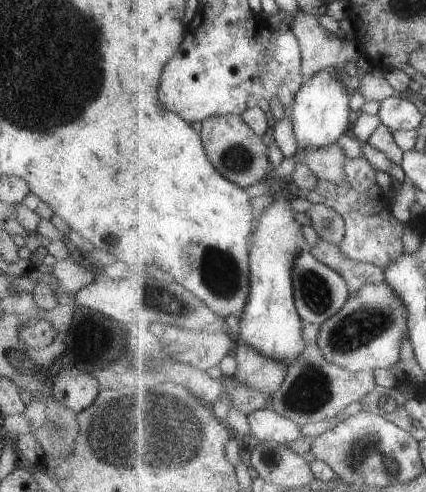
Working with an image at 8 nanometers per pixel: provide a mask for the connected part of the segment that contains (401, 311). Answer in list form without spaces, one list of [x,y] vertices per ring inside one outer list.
[[[387,282],[379,285],[365,284],[360,291],[351,295],[348,302],[332,318],[321,324],[321,331],[314,344],[318,345],[324,356],[334,364],[352,372],[377,371],[389,369],[401,357],[403,338],[408,335],[408,309],[406,297],[398,294]]]

